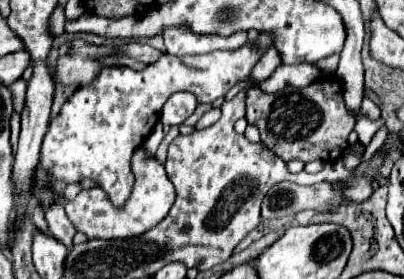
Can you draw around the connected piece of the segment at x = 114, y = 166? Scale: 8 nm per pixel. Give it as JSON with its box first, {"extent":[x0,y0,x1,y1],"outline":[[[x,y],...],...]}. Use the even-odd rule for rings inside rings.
{"extent":[41,35,271,205],"outline":[[[259,35],[259,45],[261,47],[257,51],[251,49],[247,43],[245,47],[233,53],[215,51],[195,57],[173,57],[165,53],[157,63],[147,65],[141,71],[135,71],[131,67],[103,67],[103,71],[99,71],[99,75],[89,85],[83,85],[77,91],[73,91],[63,103],[59,115],[49,121],[49,131],[41,147],[41,167],[61,183],[73,183],[87,177],[95,179],[115,205],[123,205],[127,201],[127,195],[131,195],[131,187],[133,187],[133,175],[129,167],[131,155],[153,131],[165,101],[177,91],[189,91],[197,97],[199,103],[213,103],[251,73],[259,57],[271,47],[271,43],[267,43],[267,35]]]}

